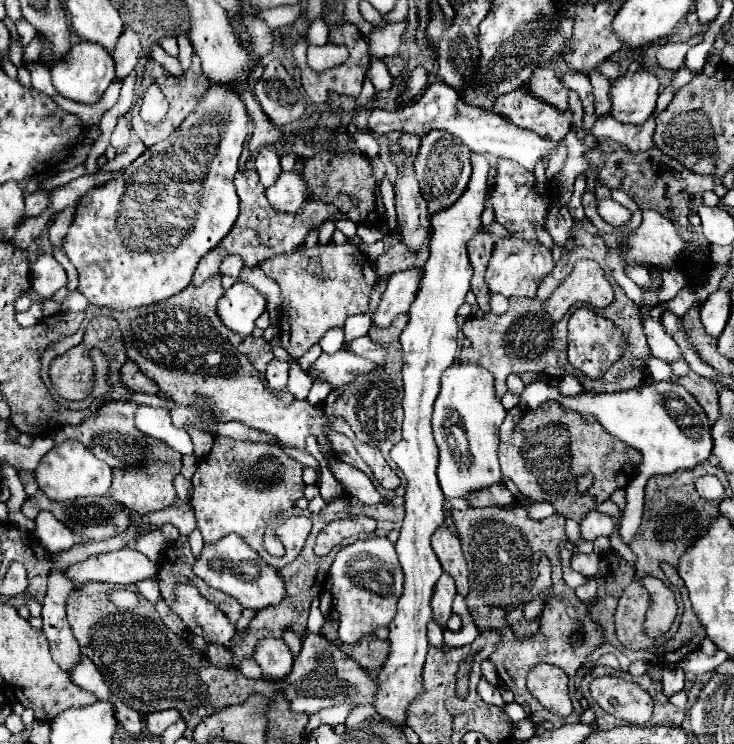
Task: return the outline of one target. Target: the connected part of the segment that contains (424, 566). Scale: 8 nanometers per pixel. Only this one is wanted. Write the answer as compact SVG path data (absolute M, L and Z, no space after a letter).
M472 152L472 176L464 194L442 212L432 216L432 234L430 234L430 256L424 264L424 276L420 288L410 306L410 322L400 336L404 348L404 424L402 440L390 450L392 460L404 472L408 486L404 494L404 524L400 528L400 538L396 542L396 554L404 570L404 592L398 600L398 614L390 622L390 654L378 674L378 694L374 708L380 716L404 724L408 704L422 692L422 666L428 654L428 636L426 626L432 620L430 600L434 594L434 584L442 576L442 566L430 548L430 536L436 528L444 524L444 494L436 478L438 466L438 446L432 438L432 406L440 392L440 378L446 368L456 362L456 310L464 304L466 292L470 290L472 266L466 254L466 242L482 228L480 214L486 202L486 184L490 162L488 156Z

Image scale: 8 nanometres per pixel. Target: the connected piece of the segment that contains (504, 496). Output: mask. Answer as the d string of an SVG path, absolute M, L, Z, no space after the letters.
M494 484L482 492L474 492L466 498L474 508L484 508L484 506L510 506L514 504L514 496L512 492L502 486L502 484Z

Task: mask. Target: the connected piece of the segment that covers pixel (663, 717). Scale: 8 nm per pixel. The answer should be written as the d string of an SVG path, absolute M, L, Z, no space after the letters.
M612 672L612 674L622 676L624 680L636 682L638 686L642 686L642 688L648 690L648 694L650 694L652 700L654 700L654 716L652 716L650 724L676 728L676 726L680 726L680 724L684 722L686 712L680 710L680 708L676 708L676 706L672 706L672 704L668 702L668 698L666 698L666 694L664 694L664 690L662 690L662 682L660 682L660 680L650 678L650 674L642 674L642 676L636 676L636 678L630 676L630 674L626 674L626 672Z

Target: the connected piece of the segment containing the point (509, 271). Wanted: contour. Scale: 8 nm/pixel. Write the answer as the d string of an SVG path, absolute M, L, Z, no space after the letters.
M506 238L506 240L496 240L492 258L488 262L486 270L486 284L492 294L502 294L506 298L510 296L534 296L538 282L550 274L554 268L550 252L536 242L524 242L518 238Z

